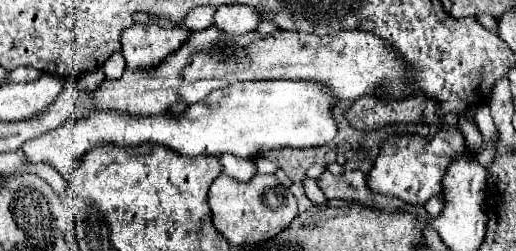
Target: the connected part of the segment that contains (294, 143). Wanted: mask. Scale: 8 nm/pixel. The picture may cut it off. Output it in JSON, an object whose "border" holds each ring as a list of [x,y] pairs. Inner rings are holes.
{"border":[[[266,80],[242,82],[214,90],[204,102],[188,106],[180,116],[118,116],[118,112],[92,112],[82,120],[68,120],[56,130],[22,144],[28,162],[54,166],[64,178],[70,176],[80,156],[98,142],[116,146],[162,144],[184,156],[226,152],[240,158],[256,158],[274,148],[318,148],[336,136],[334,94],[314,80]]]}

